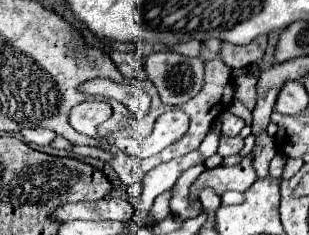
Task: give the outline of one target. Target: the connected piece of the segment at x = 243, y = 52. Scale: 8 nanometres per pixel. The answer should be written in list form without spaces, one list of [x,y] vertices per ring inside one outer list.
[[[264,34],[260,38],[254,38],[246,46],[236,46],[236,44],[230,44],[230,42],[222,42],[220,58],[232,70],[252,66],[252,64],[256,64],[264,56],[266,42],[268,42],[268,36],[264,36]]]

